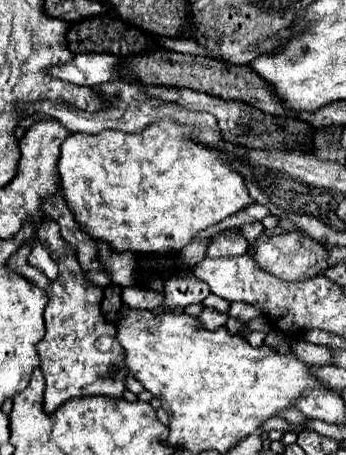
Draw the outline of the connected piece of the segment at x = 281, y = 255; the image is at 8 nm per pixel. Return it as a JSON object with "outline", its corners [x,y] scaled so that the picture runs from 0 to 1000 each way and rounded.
{"outline":[[[815,512],[815,516],[751,516],[734,534],[734,543],[723,543],[723,560],[740,578],[740,587],[798,604],[803,613],[821,618],[879,618],[896,613],[908,604],[936,600],[942,591],[942,547],[931,538],[919,538],[913,530],[902,530],[896,521],[873,516],[873,512]]]}

